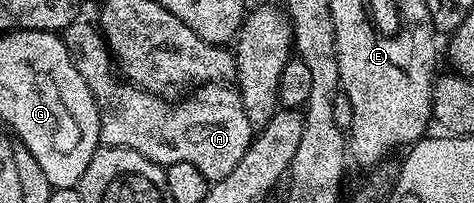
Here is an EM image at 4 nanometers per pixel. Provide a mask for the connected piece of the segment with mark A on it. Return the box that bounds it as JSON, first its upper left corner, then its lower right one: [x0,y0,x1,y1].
[62,18,254,182]

